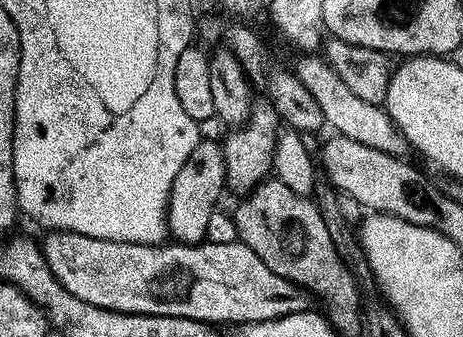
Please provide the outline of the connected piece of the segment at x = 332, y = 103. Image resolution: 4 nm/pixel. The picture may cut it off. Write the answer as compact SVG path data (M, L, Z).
M303 55L299 62L293 66L293 72L299 78L305 91L317 99L317 107L321 107L321 115L328 126L332 125L334 132L341 137L357 139L357 143L365 143L365 147L373 147L377 151L385 151L390 157L406 158L409 146L405 135L391 122L383 105L365 103L365 99L353 95L345 79L333 71L333 67L322 56Z

